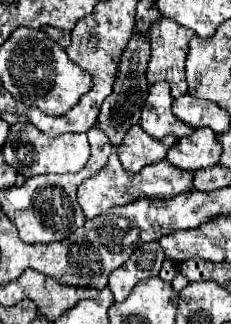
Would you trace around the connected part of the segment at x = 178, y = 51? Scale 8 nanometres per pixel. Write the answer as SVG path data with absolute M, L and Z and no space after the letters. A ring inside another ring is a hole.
M161 18L151 26L151 58L147 64L147 82L165 80L171 86L171 96L187 94L185 82L185 54L191 30L175 20Z

